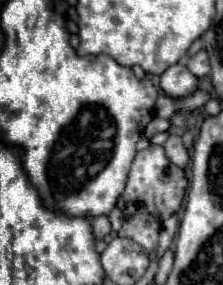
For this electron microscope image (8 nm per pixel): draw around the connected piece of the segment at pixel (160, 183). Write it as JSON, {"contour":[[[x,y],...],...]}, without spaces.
{"contour":[[[150,145],[148,149],[138,151],[136,159],[132,163],[130,175],[128,175],[126,189],[118,201],[118,207],[124,213],[124,225],[120,227],[118,235],[132,239],[140,247],[144,247],[146,253],[156,251],[158,235],[160,235],[164,221],[170,215],[178,213],[182,207],[186,185],[188,185],[188,181],[186,181],[184,171],[168,161],[168,157],[164,155],[164,149],[160,145]]]}

